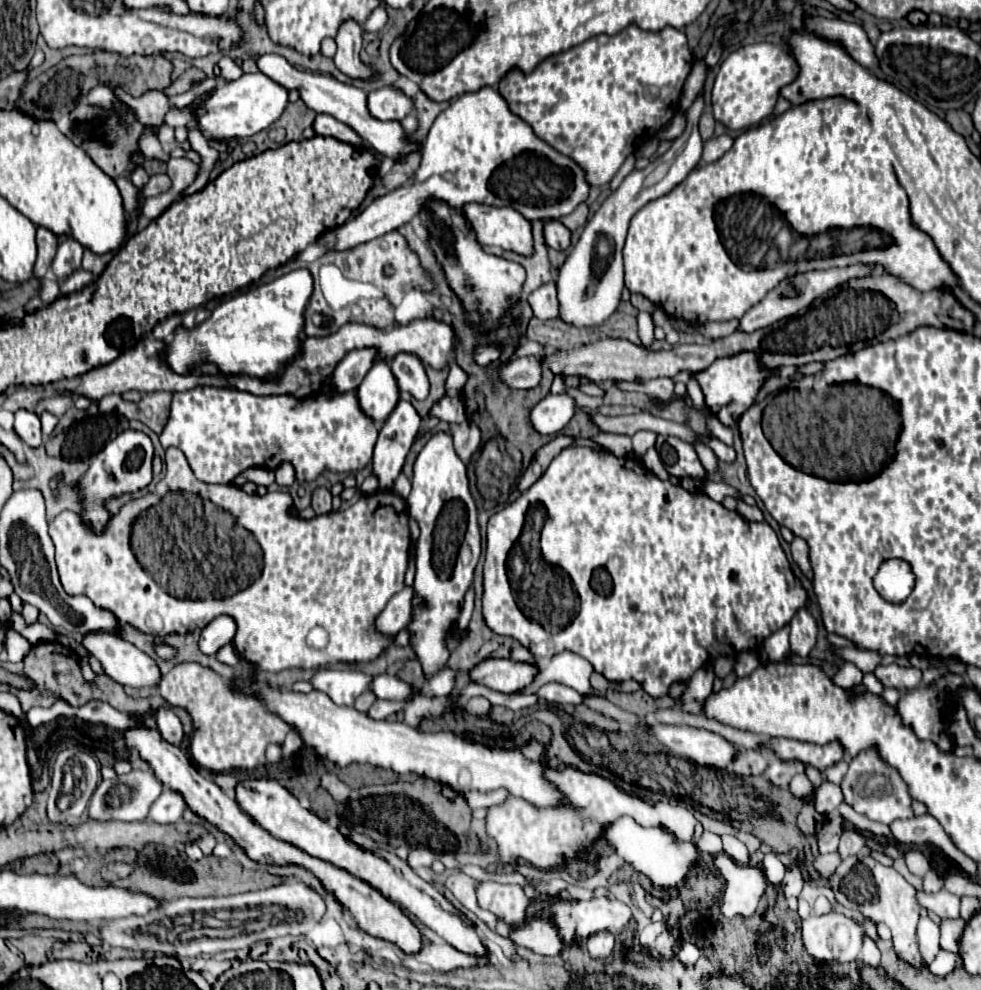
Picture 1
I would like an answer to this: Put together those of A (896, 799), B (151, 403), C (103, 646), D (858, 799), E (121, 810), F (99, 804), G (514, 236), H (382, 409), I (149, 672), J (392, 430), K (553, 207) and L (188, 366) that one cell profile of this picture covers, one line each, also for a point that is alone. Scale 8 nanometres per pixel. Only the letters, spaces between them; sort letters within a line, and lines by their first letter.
A D
B
C I
E F
G
H
J
K
L

